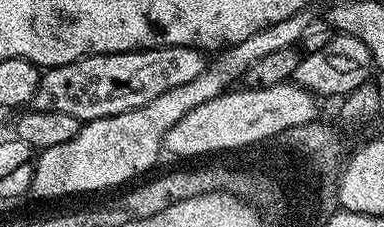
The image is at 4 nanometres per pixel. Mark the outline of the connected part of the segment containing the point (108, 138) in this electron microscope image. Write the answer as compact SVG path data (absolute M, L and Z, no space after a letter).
M239 40L239 44L226 46L187 84L178 84L168 92L150 100L142 108L131 109L117 116L101 117L86 122L76 136L64 144L38 153L34 163L30 195L45 200L97 192L123 184L151 169L163 152L166 132L199 104L215 100L228 88L234 87L255 63L251 42Z

